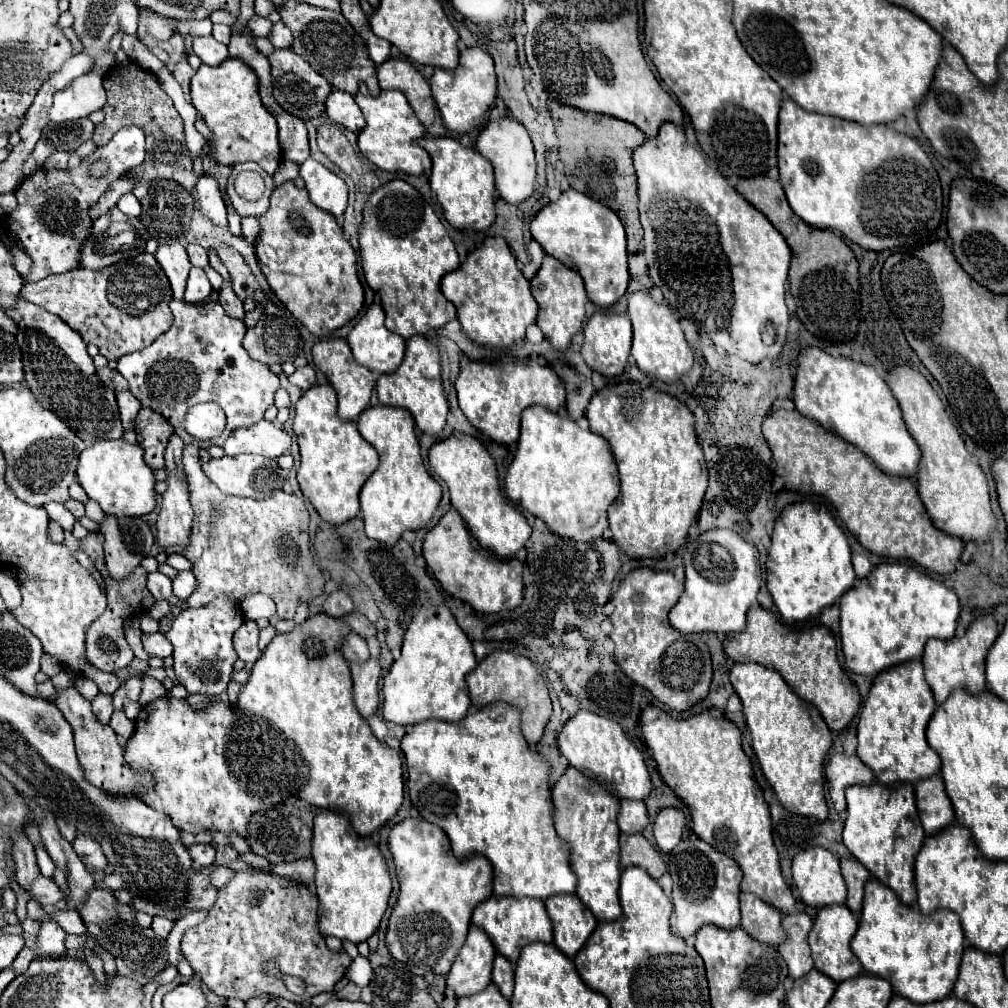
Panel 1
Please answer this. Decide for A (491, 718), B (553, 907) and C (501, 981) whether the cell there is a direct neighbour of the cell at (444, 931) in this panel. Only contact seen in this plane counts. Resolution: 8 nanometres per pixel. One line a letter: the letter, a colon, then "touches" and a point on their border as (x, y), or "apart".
A: touches (457, 856)
B: apart
C: apart

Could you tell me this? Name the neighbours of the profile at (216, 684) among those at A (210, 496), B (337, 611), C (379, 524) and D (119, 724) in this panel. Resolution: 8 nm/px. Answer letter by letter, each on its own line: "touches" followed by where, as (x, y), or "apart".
A: touches (215, 598)
B: apart
C: apart
D: apart

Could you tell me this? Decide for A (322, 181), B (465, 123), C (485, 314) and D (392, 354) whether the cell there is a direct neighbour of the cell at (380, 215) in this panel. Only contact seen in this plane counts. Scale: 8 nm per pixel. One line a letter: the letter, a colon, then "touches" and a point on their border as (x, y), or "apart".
A: apart
B: apart
C: touches (442, 291)
D: touches (384, 323)

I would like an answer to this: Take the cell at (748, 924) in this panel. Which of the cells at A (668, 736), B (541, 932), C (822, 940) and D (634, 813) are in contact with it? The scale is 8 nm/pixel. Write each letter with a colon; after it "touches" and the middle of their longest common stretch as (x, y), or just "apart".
A: touches (763, 900)
B: apart
C: apart
D: apart

